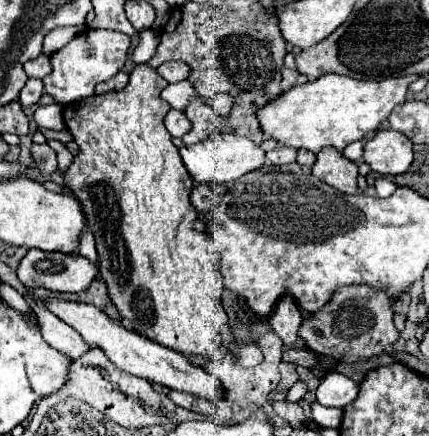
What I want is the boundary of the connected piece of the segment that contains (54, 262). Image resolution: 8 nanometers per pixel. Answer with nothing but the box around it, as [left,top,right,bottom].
[17,250,97,292]

